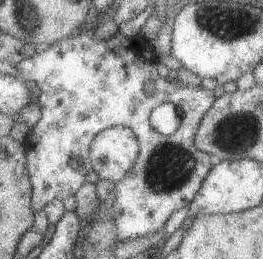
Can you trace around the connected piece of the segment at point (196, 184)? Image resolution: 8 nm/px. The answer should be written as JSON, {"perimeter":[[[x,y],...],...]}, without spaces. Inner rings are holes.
{"perimeter":[[[95,18],[77,34],[40,48],[36,56],[18,62],[16,70],[27,82],[37,83],[41,89],[39,101],[43,107],[43,116],[26,143],[34,191],[32,206],[35,212],[45,210],[53,200],[75,197],[79,188],[93,178],[91,144],[101,132],[119,125],[131,128],[136,133],[137,140],[140,140],[140,159],[132,172],[129,172],[130,176],[117,184],[116,198],[108,208],[115,216],[117,240],[122,242],[152,235],[160,230],[163,232],[171,214],[183,210],[185,206],[189,207],[196,200],[207,176],[218,163],[216,158],[201,151],[194,143],[195,131],[201,126],[207,111],[216,103],[216,98],[213,90],[203,89],[201,86],[194,87],[183,84],[178,79],[169,80],[168,77],[158,75],[157,54],[149,45],[148,37],[142,34],[125,37],[116,32],[112,37],[100,40],[95,34],[98,23],[98,19]],[[165,103],[176,104],[182,118],[181,127],[173,135],[160,134],[151,124],[151,113]],[[72,158],[81,160],[81,166],[73,168],[69,164]]]}

